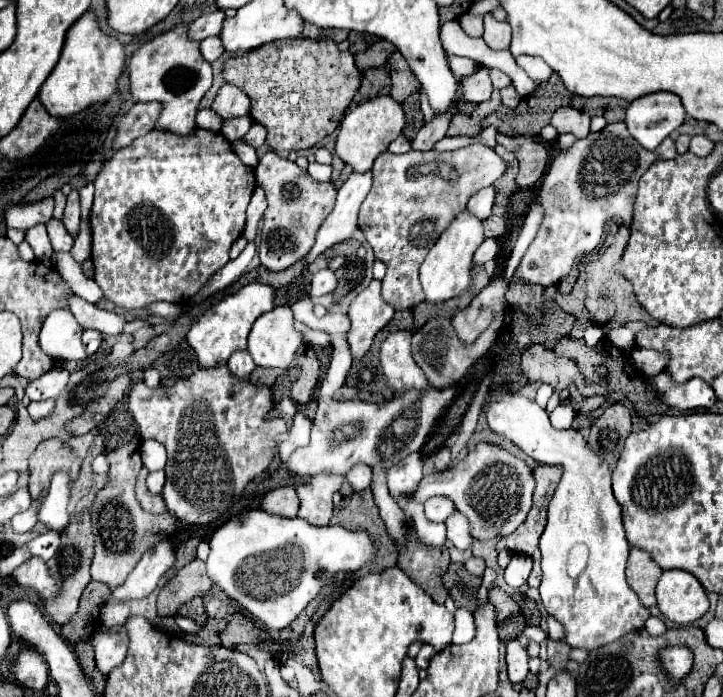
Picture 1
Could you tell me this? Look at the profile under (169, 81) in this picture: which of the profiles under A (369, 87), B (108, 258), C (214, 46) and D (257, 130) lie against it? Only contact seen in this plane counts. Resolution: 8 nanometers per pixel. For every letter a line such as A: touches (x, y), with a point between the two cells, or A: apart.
A: apart
B: touches (174, 133)
C: touches (201, 54)
D: apart

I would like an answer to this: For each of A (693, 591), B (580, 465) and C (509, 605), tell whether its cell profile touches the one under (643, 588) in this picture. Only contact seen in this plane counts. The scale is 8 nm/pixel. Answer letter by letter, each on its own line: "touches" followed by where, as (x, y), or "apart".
A: touches (656, 586)
B: touches (630, 584)
C: apart

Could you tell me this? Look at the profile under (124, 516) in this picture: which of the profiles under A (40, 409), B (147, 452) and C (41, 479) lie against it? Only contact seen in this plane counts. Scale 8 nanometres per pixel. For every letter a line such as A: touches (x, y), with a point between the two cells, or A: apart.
A: apart
B: touches (140, 455)
C: apart

